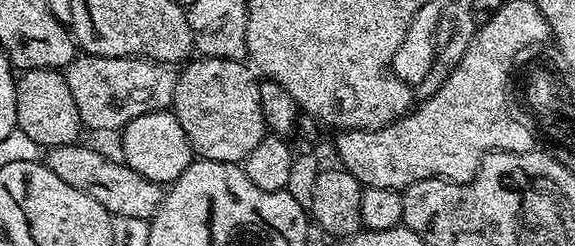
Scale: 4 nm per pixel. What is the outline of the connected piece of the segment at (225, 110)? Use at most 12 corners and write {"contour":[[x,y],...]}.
{"contour":[[189,59],[170,110],[199,159],[240,164],[266,127],[244,60]]}

